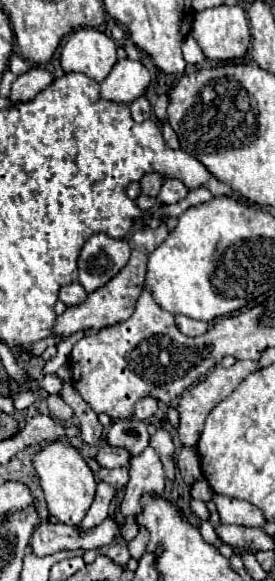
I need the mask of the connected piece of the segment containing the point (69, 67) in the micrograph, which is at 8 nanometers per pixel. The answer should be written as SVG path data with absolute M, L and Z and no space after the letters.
M94 28L74 30L60 54L60 66L64 72L82 72L96 82L102 82L114 64L114 40Z

